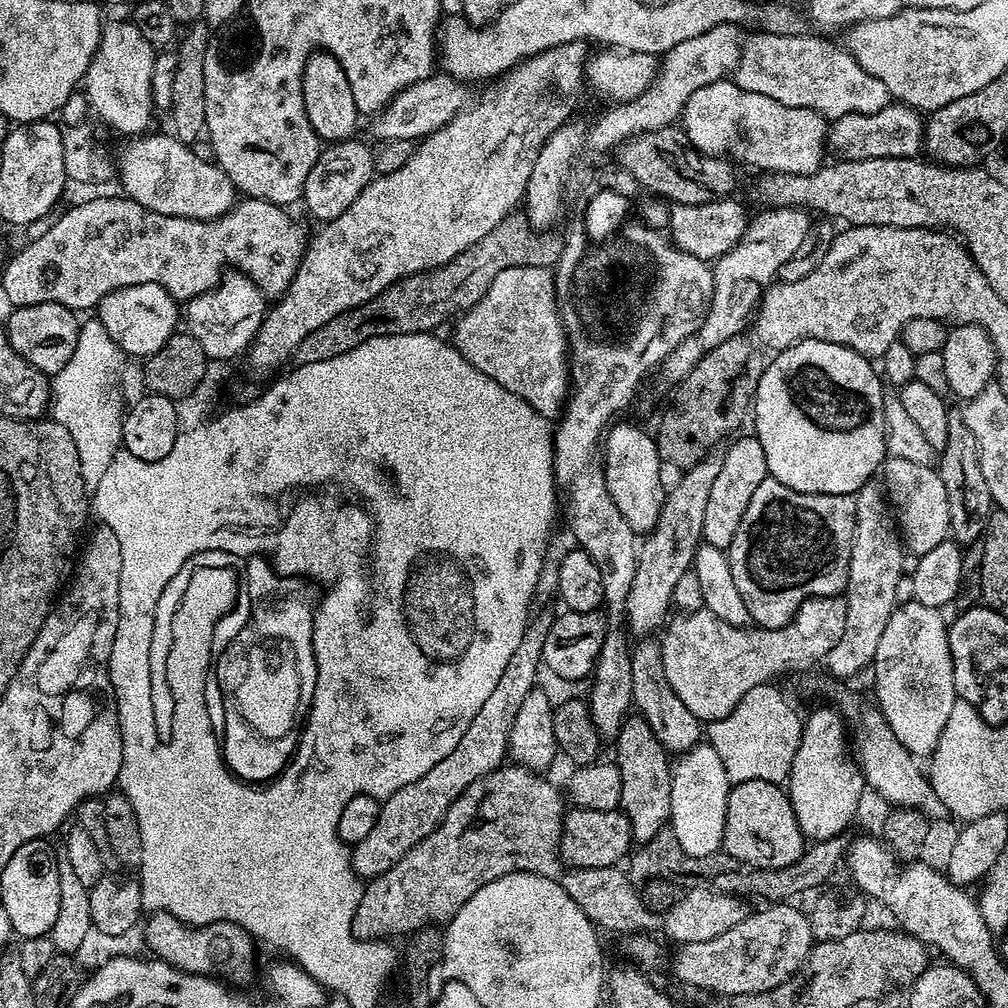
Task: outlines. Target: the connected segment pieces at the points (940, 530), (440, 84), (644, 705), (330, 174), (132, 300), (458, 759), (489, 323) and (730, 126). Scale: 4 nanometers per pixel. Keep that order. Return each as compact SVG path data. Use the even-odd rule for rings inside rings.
M888 456L882 465L882 483L902 537L903 547L911 555L913 552L913 557L925 556L930 550L934 550L934 546L949 539L952 531L950 502L946 502L946 486L932 464L918 465L909 459Z
M433 74L406 86L389 104L375 113L377 116L372 120L373 137L376 140L406 138L419 142L426 136L433 136L439 128L464 111L469 103L468 92L464 88L467 87L461 81L447 74Z
M640 638L631 645L630 678L632 702L635 711L652 727L658 742L670 754L689 752L702 740L702 722L682 704L666 678L661 641L656 638Z
M360 138L338 140L321 147L318 162L314 162L309 176L306 178L302 204L308 207L308 212L319 222L327 222L338 218L362 190L377 175L372 157L373 145L363 144Z
M146 282L106 294L106 298L102 298L98 305L98 319L123 353L129 357L147 358L162 350L169 338L176 335L176 323L179 320L181 323L182 308L161 284Z
M533 615L528 621L528 628L522 634L518 647L510 657L506 670L502 670L502 678L498 678L498 686L490 694L486 705L486 717L488 716L488 728L482 726L479 719L470 722L462 734L461 740L442 762L430 766L422 778L402 786L383 801L378 814L378 822L370 829L370 834L362 838L350 852L351 871L365 881L373 880L381 876L394 862L398 862L422 838L426 838L442 822L446 810L450 810L453 802L463 794L470 782L478 782L486 774L496 771L505 763L508 753L508 738L510 726L514 724L514 718L518 718L518 709L522 707L522 701L526 694L530 694L537 687L536 675L542 672L542 646L546 646L546 634L550 634L550 626L553 617Z
M510 266L510 270L502 270L502 274L498 274L498 278L490 282L490 290L486 290L484 297L455 321L456 329L450 337L456 351L462 358L466 358L466 362L473 364L498 386L506 386L510 394L518 394L518 398L525 400L549 422L561 415L570 395L570 364L566 359L569 351L568 337L563 331L556 332L556 327L561 327L562 320L558 315L558 304L556 308L558 280L552 274L552 268L542 266ZM523 352L528 352L532 360L504 360L507 356L520 356Z
M721 78L718 82L710 82L710 86L702 86L702 90L694 90L684 103L682 113L682 131L688 141L707 156L727 158L733 162L745 160L752 168L760 168L761 173L771 174L810 174L816 172L825 163L826 141L830 124L825 117L814 110L782 106L782 102L774 102L766 94L747 92L736 84L735 79Z

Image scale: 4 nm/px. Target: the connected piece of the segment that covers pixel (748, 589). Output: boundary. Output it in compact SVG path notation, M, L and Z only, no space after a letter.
M771 478L762 481L754 490L754 498L750 498L750 506L746 506L746 514L742 514L742 522L738 522L734 542L726 550L734 586L746 602L751 623L762 628L786 627L808 599L841 595L848 587L855 525L855 495L806 494Z

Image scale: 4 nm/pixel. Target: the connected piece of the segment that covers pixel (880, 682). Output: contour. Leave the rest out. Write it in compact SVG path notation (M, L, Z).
M913 600L899 603L887 620L886 629L882 632L881 641L875 651L872 663L874 670L874 688L876 706L886 718L887 725L894 732L902 746L910 750L917 758L931 757L937 748L938 738L950 718L954 702L958 698L954 690L953 659L950 658L947 621L944 614L934 607L923 606Z

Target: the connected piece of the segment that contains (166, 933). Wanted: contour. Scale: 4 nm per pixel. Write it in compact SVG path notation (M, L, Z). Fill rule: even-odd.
M169 912L151 913L147 920L142 928L147 951L152 951L149 953L155 959L163 960L165 964L180 968L183 972L219 978L232 986L244 986L240 984L246 983L256 968L258 944L250 933L242 930L242 926L223 920L198 928L183 924Z

